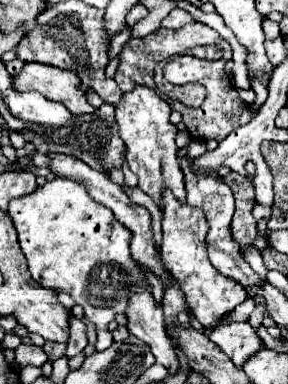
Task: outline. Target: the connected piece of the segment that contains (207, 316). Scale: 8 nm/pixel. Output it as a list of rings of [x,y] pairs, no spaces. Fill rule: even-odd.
[[[167,190],[163,192],[163,246],[161,246],[163,262],[167,270],[179,280],[187,296],[191,314],[201,322],[203,328],[211,330],[217,326],[221,318],[231,314],[235,306],[239,306],[247,298],[247,292],[239,282],[233,282],[231,278],[219,274],[211,266],[205,244],[207,232],[209,226],[205,214],[199,208],[193,208],[189,204],[179,204],[171,192]]]

